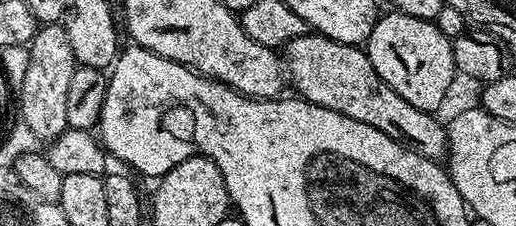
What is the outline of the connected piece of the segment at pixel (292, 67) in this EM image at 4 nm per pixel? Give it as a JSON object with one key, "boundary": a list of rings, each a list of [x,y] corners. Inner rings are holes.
{"boundary":[[[307,33],[288,41],[281,48],[280,58],[289,86],[291,83],[298,90],[295,92],[309,103],[352,117],[352,121],[364,121],[364,125],[388,133],[388,137],[397,143],[429,159],[442,161],[447,158],[446,127],[437,119],[439,116],[416,109],[416,105],[408,105],[408,101],[404,101],[404,97],[400,97],[400,93],[396,93],[396,89],[387,85],[380,73],[372,69],[372,61],[361,46]]]}

